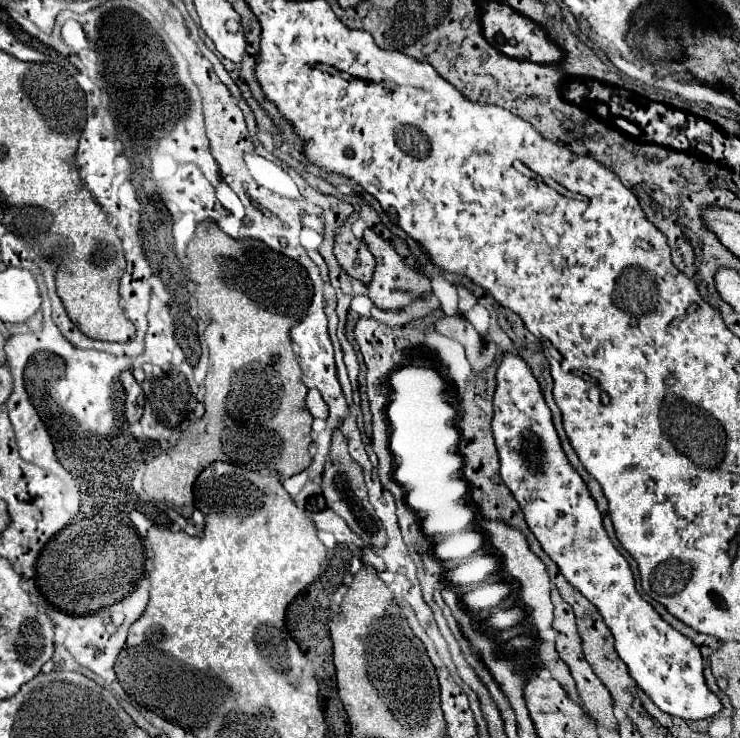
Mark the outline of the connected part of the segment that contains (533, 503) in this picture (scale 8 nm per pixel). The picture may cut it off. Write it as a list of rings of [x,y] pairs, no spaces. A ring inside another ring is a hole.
[[[513,352],[505,354],[499,368],[497,368],[497,388],[493,396],[493,420],[491,430],[495,438],[495,446],[499,452],[501,468],[499,474],[505,482],[505,486],[511,490],[515,500],[521,504],[521,510],[525,514],[525,522],[529,530],[539,540],[541,548],[549,554],[549,558],[559,566],[559,572],[567,578],[571,586],[581,590],[585,598],[599,610],[603,616],[603,622],[609,626],[613,638],[615,638],[615,650],[619,658],[627,664],[631,678],[637,682],[637,686],[653,700],[655,706],[659,706],[663,712],[671,716],[679,716],[683,720],[705,720],[721,712],[723,704],[721,700],[709,690],[703,678],[703,660],[699,654],[699,648],[685,638],[681,632],[671,628],[649,602],[645,602],[639,592],[635,590],[635,580],[631,574],[631,568],[627,560],[619,554],[619,550],[609,540],[603,522],[601,512],[595,506],[595,500],[589,494],[587,484],[577,474],[577,470],[569,464],[559,436],[555,432],[551,410],[545,404],[541,386],[537,378],[533,376],[531,368],[525,364],[525,360]]]

